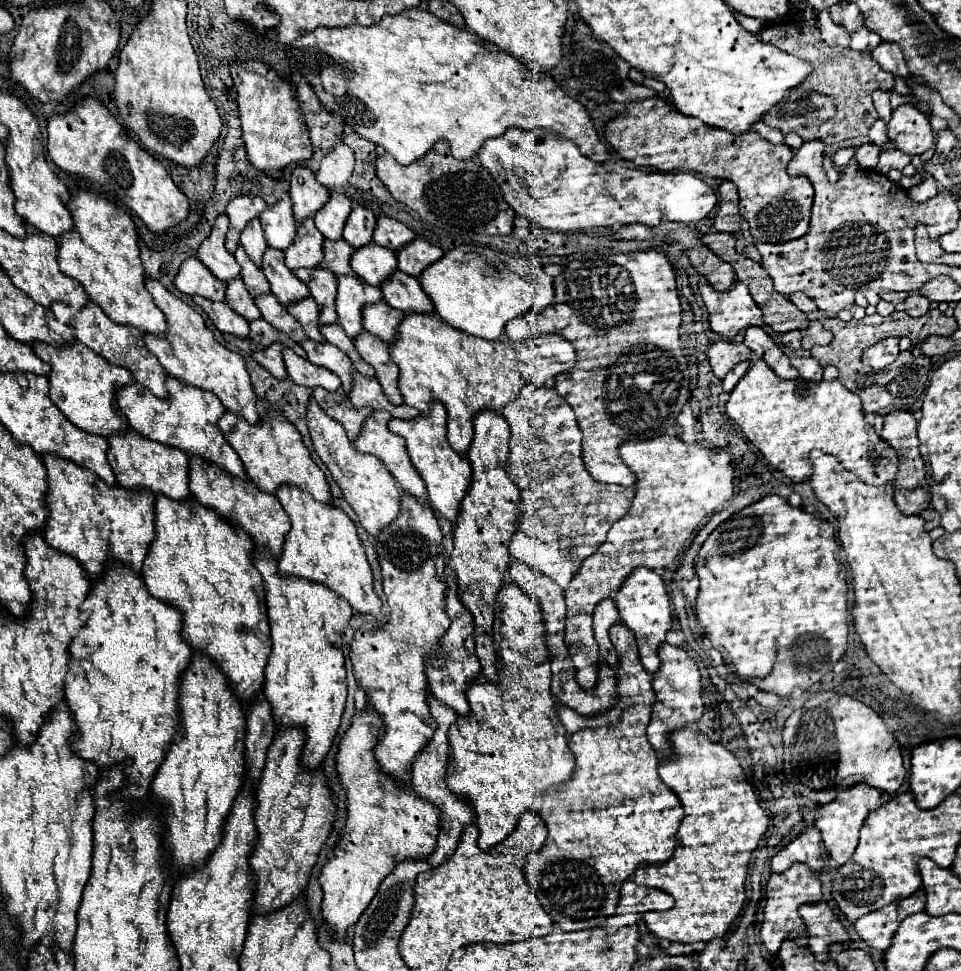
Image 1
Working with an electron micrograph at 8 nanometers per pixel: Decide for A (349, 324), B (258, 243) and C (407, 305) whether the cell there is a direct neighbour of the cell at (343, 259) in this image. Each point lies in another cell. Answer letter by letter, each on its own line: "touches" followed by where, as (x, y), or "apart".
A: touches (344, 274)
B: apart
C: apart

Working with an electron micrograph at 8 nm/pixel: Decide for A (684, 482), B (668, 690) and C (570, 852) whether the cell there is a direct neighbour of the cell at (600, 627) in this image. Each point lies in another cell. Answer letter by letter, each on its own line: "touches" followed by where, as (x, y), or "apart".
A: touches (592, 626)
B: apart
C: touches (613, 645)

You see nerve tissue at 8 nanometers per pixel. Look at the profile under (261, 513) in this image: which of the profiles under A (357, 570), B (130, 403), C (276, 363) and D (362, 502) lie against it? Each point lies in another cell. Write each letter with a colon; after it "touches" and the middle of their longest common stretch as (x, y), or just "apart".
A: touches (288, 517)
B: touches (217, 465)
C: apart
D: apart

